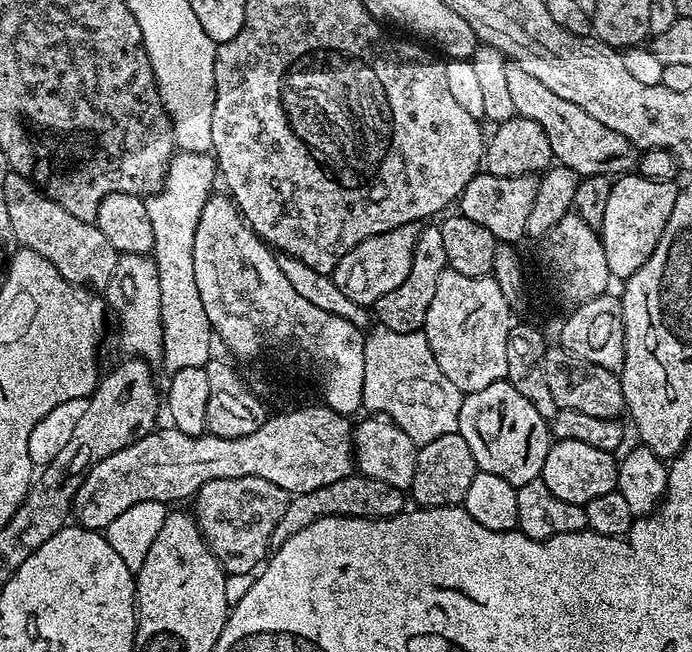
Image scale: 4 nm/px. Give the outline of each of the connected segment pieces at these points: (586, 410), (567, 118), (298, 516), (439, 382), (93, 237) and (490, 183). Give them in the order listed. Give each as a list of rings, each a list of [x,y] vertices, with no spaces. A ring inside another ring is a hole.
[[[550,346],[546,350],[544,377],[557,409],[580,410],[582,414],[607,420],[619,417],[621,415],[619,412],[625,411],[619,375],[610,370],[602,370],[602,366],[594,366],[594,362],[586,362],[586,358],[578,358],[565,348]]]
[[[508,62],[506,66],[506,82],[514,101],[516,115],[530,118],[530,122],[538,122],[542,130],[546,130],[546,139],[550,141],[550,150],[556,164],[564,164],[574,170],[577,177],[606,176],[609,178],[628,174],[636,167],[637,149],[620,134],[614,134],[608,126],[602,126],[598,118],[590,118],[582,106],[574,106],[574,102],[566,102],[566,98],[554,94],[538,78],[530,78],[522,66]]]
[[[360,478],[357,481],[357,484],[348,492],[348,500],[343,500],[340,497],[341,482],[330,482],[330,486],[322,486],[313,492],[292,496],[286,506],[286,514],[282,514],[282,518],[278,518],[278,526],[274,526],[272,544],[278,546],[282,542],[286,542],[286,538],[298,534],[298,530],[306,530],[306,526],[310,526],[310,522],[314,522],[318,516],[383,518],[385,516],[397,516],[399,512],[405,511],[405,493],[401,489],[390,486],[386,482],[378,482],[367,478]]]
[[[375,325],[365,335],[363,358],[365,373],[361,407],[367,413],[390,417],[417,447],[444,434],[457,432],[459,397],[453,384],[438,368],[423,331],[398,334],[389,327]]]
[[[8,171],[6,174],[6,214],[10,214],[10,226],[12,231],[10,233],[11,239],[14,238],[17,241],[15,242],[21,248],[29,248],[34,250],[38,254],[42,254],[45,264],[52,264],[54,270],[58,270],[58,274],[62,274],[62,278],[71,280],[73,282],[79,282],[81,285],[87,286],[93,290],[103,290],[108,287],[110,278],[114,274],[114,266],[116,265],[117,253],[114,250],[114,246],[110,246],[110,242],[106,242],[106,234],[102,234],[102,230],[98,230],[95,226],[95,223],[83,220],[82,218],[74,218],[74,214],[70,214],[70,210],[62,210],[62,206],[58,206],[58,202],[54,202],[46,193],[41,192],[36,185],[31,184],[25,176],[18,174],[17,172]]]
[[[481,170],[474,178],[470,178],[470,182],[466,182],[462,190],[458,201],[459,215],[470,218],[470,222],[478,222],[478,226],[483,226],[485,230],[490,230],[496,241],[508,246],[519,245],[519,240],[528,236],[528,219],[539,185],[536,176],[502,178],[498,174]]]

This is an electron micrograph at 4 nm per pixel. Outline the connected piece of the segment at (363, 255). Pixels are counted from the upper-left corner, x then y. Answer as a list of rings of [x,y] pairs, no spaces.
[[[407,224],[358,242],[358,246],[343,256],[330,274],[338,290],[342,290],[350,302],[375,306],[382,294],[390,294],[390,290],[402,286],[406,274],[410,274],[410,258],[414,258],[414,242],[419,233],[416,224]]]

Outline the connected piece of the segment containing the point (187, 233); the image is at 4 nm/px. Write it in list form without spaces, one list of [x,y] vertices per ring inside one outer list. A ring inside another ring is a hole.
[[[208,152],[175,153],[168,163],[167,174],[159,192],[143,199],[149,215],[155,246],[152,257],[158,270],[158,288],[161,291],[163,324],[162,368],[167,375],[186,370],[187,367],[203,368],[213,357],[212,323],[205,315],[194,275],[194,233],[202,209],[213,195],[214,180],[218,169],[215,157]]]

